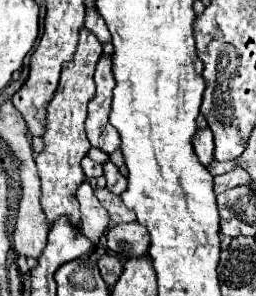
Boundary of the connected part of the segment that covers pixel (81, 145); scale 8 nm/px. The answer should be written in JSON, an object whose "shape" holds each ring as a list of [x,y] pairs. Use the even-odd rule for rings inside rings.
{"shape":[[[82,28],[80,40],[78,40],[78,50],[76,50],[72,62],[68,62],[62,68],[58,90],[54,92],[52,100],[46,106],[46,126],[44,126],[44,134],[42,134],[44,150],[36,156],[36,166],[38,166],[40,180],[42,180],[40,204],[46,214],[48,226],[52,226],[62,216],[66,216],[74,228],[78,228],[78,224],[80,224],[76,190],[84,182],[84,172],[80,168],[80,160],[86,156],[86,152],[90,148],[90,142],[84,132],[84,120],[86,120],[86,104],[90,102],[90,98],[96,92],[92,76],[94,76],[94,68],[96,68],[100,54],[102,54],[102,44],[96,40],[96,36],[92,32]]]}

